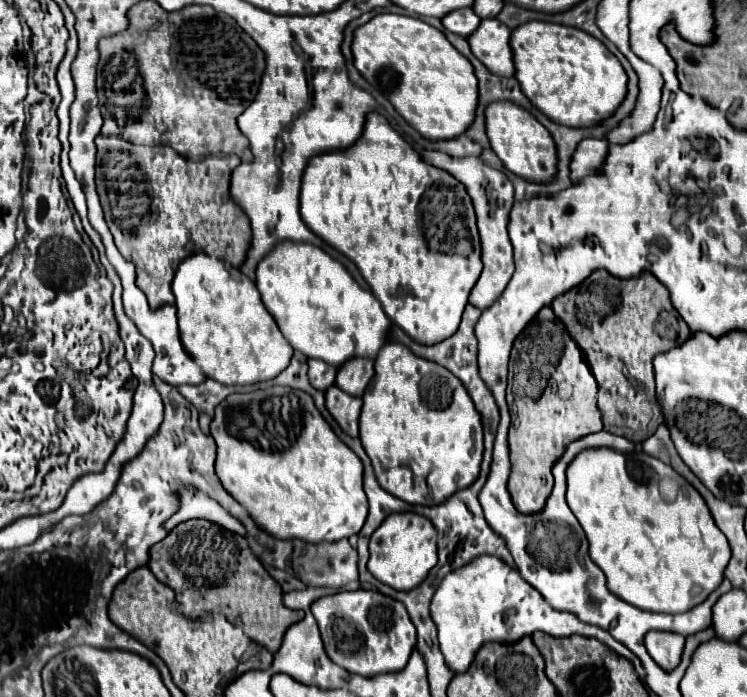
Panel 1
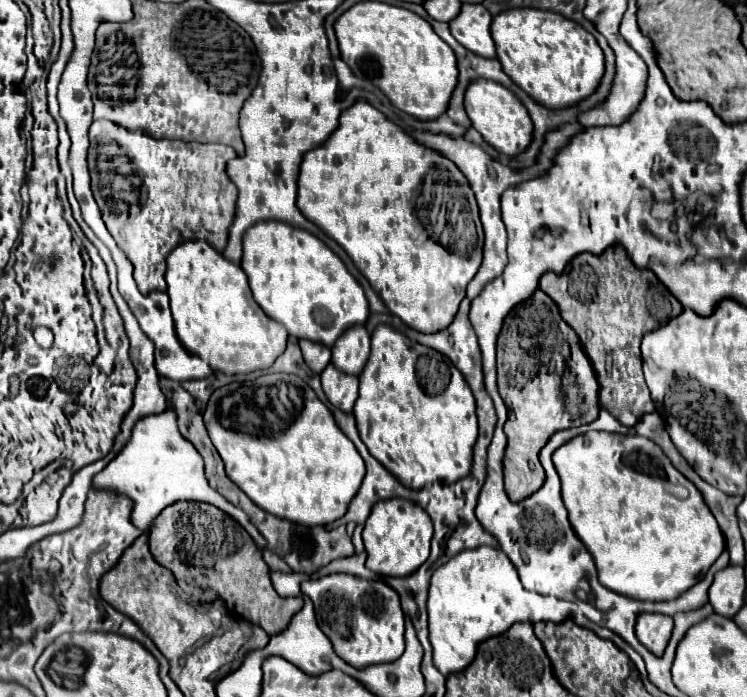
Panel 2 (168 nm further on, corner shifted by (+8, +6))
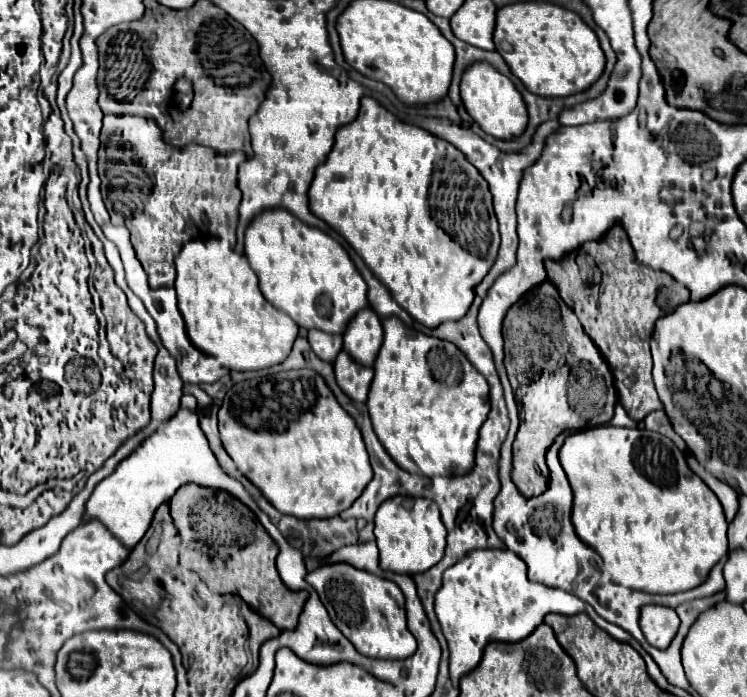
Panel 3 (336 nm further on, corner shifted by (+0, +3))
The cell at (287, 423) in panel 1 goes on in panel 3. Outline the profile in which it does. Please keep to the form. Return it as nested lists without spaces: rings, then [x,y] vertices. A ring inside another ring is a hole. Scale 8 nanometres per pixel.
[[[292,369],[236,383],[218,411],[224,449],[236,467],[284,515],[300,519],[326,519],[348,509],[372,481],[370,457],[356,421],[336,401],[326,381],[312,369]]]

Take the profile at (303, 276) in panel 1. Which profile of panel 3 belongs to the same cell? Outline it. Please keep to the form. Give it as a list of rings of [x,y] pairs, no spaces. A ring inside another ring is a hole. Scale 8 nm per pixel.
[[[270,209],[258,213],[256,221],[248,225],[244,233],[244,255],[250,261],[250,267],[260,279],[262,295],[280,311],[288,313],[300,327],[304,329],[322,329],[326,333],[344,333],[348,321],[364,307],[368,307],[366,299],[366,283],[362,275],[356,271],[352,259],[348,257],[346,249],[320,231],[318,227],[302,223],[298,217],[292,217],[286,209]]]

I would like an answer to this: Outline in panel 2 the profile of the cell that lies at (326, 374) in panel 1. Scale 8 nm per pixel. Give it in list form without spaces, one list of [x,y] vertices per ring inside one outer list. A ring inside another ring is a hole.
[[[300,340],[300,350],[304,356],[304,362],[314,374],[320,374],[330,364],[330,348],[322,344],[314,344],[308,340]]]

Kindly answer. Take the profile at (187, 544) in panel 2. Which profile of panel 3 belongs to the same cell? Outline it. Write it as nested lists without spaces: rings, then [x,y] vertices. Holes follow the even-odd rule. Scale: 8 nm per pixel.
[[[182,485],[174,493],[174,497],[170,501],[170,509],[172,509],[172,519],[182,537],[180,555],[182,555],[182,563],[186,567],[194,569],[214,593],[240,595],[256,613],[270,619],[278,629],[296,627],[298,617],[304,609],[304,603],[308,599],[308,591],[292,591],[286,585],[282,585],[282,579],[278,577],[278,571],[276,571],[278,545],[274,543],[274,539],[270,535],[266,537],[266,529],[260,525],[260,521],[256,521],[256,515],[242,501],[238,501],[234,497],[234,505],[232,505],[232,495],[222,489],[204,489],[200,485]]]

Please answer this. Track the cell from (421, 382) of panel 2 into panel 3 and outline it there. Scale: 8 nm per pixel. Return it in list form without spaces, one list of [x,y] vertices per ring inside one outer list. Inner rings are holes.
[[[386,317],[384,345],[376,357],[374,379],[368,395],[368,411],[374,431],[392,459],[406,471],[424,477],[464,475],[474,467],[478,431],[488,417],[490,397],[486,379],[466,361],[466,355],[450,341],[430,337],[406,327],[398,317]]]

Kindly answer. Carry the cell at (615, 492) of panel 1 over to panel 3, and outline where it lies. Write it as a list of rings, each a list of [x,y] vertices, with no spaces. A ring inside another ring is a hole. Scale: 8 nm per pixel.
[[[602,425],[602,427],[594,427],[594,429],[586,429],[586,431],[576,431],[572,435],[566,437],[562,449],[560,449],[560,463],[562,469],[570,481],[570,487],[574,491],[574,505],[572,505],[572,523],[576,529],[576,535],[590,545],[592,549],[598,551],[598,555],[604,559],[604,565],[608,567],[612,581],[628,587],[628,589],[636,589],[636,591],[646,591],[646,593],[680,593],[680,591],[688,591],[694,589],[696,585],[702,585],[702,581],[708,577],[710,569],[728,553],[728,522],[726,520],[724,509],[720,509],[720,501],[716,501],[716,495],[712,493],[712,489],[708,489],[704,485],[704,481],[700,481],[700,477],[696,477],[686,463],[684,453],[664,435],[660,433],[652,433],[648,429],[624,429],[624,427],[614,427],[614,425]]]

